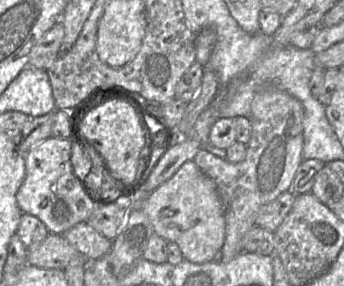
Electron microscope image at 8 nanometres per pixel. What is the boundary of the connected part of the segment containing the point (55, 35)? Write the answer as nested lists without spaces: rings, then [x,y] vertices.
[[[56,23],[31,50],[27,67],[47,70],[60,54],[64,36],[64,27]]]

